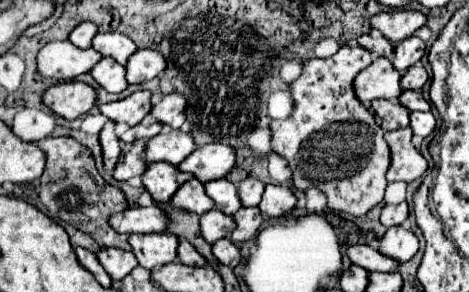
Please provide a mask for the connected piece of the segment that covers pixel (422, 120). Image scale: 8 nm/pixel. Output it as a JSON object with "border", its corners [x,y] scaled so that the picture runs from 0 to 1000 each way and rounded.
{"border":[[[876,384],[876,445],[885,466],[915,466],[928,445],[928,397],[919,384]]]}

